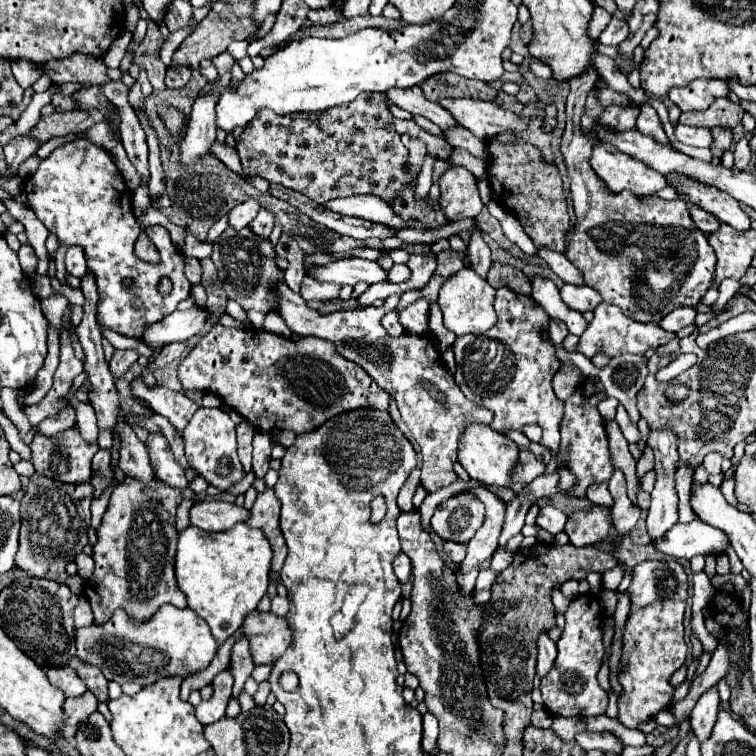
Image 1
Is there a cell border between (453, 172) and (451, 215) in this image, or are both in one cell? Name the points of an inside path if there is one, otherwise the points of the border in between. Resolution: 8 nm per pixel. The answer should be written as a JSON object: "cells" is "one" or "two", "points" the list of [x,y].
{"cells":"one","points":[[455,194]]}

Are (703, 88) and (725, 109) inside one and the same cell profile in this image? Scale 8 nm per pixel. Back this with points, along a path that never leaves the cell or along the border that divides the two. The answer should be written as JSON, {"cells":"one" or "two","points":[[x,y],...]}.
{"cells":"two","points":[[683,112],[706,110],[714,101],[727,97]]}

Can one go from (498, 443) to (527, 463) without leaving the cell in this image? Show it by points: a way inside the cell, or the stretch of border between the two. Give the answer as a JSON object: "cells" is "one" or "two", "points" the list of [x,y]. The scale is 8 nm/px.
{"cells":"two","points":[[513,482],[511,480],[511,472],[514,468],[514,465],[516,465],[516,463],[518,462],[519,447]]}

